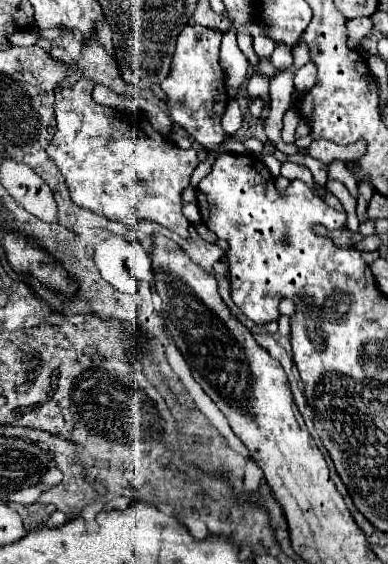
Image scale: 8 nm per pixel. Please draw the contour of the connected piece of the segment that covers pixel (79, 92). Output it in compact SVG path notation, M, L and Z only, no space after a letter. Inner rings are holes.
M81 77L71 87L55 89L57 133L47 147L47 155L63 173L71 199L79 207L125 223L131 229L137 229L139 219L153 219L189 239L189 221L181 215L181 193L199 163L197 151L179 149L158 132L154 138L148 137L131 125L127 113L95 103L91 97L93 87L93 81Z

